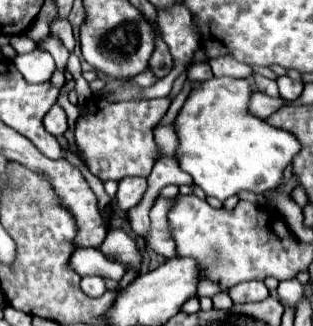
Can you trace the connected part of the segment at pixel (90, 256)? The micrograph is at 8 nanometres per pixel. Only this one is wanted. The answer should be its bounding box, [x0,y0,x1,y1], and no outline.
[69,247,125,281]

